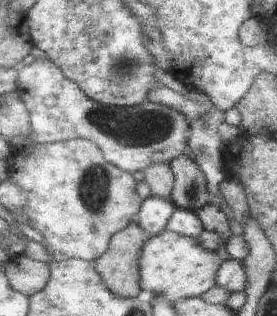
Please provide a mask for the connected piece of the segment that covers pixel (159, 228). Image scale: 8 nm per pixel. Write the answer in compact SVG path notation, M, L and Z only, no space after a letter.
M152 197L144 200L136 213L135 222L150 236L156 236L167 228L168 221L174 213L175 205L169 199Z

